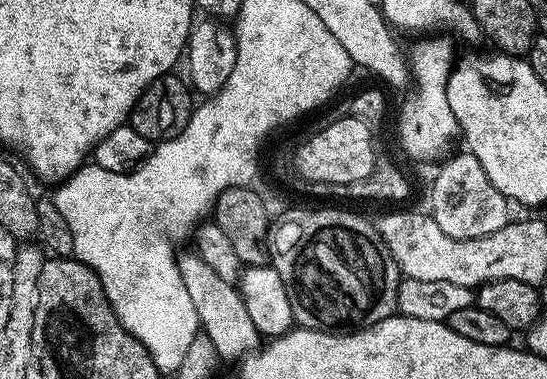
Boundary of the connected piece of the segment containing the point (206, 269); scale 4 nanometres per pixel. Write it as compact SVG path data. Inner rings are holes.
M196 250L178 258L179 273L183 277L183 283L187 285L187 293L191 296L191 305L195 305L195 313L199 320L200 330L215 345L218 356L222 360L240 360L246 353L254 350L259 343L259 332L255 327L255 321L247 314L247 307L241 297L240 290L234 284L223 281L203 257L199 257Z

